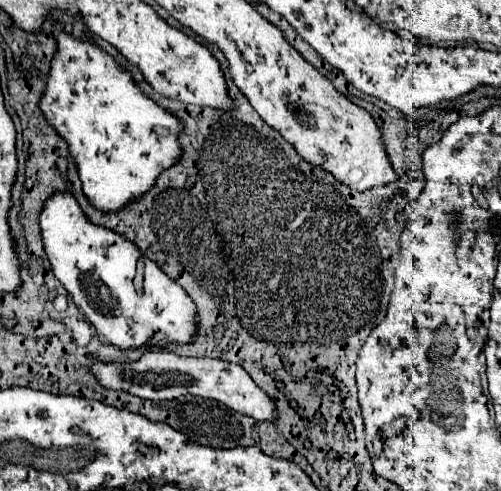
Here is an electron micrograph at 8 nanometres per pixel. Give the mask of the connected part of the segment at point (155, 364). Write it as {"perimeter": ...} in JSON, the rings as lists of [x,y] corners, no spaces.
{"perimeter":[[[146,349],[138,361],[130,361],[130,363],[96,361],[92,363],[90,373],[98,379],[102,387],[114,389],[114,391],[126,391],[140,399],[164,401],[164,399],[174,399],[180,395],[198,395],[206,399],[216,399],[224,403],[226,407],[238,413],[250,415],[258,421],[274,419],[274,411],[276,411],[270,397],[252,381],[252,377],[246,373],[244,367],[236,363],[226,363],[220,359],[178,357],[176,353],[170,353],[166,349],[160,349],[160,351]]]}

